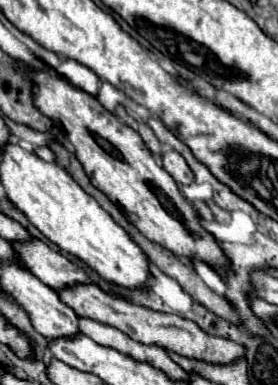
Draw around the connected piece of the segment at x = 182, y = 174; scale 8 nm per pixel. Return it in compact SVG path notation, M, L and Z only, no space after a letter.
M168 150L162 154L162 166L168 170L168 174L178 182L178 184L192 184L194 182L194 174L188 168L186 160L176 152L176 150Z

